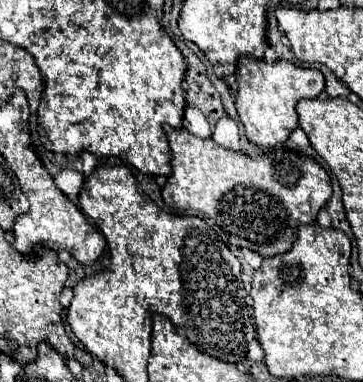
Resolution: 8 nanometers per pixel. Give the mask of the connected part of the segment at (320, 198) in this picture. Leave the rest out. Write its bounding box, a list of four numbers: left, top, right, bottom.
[161,125,331,257]

